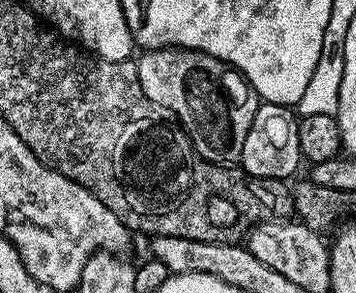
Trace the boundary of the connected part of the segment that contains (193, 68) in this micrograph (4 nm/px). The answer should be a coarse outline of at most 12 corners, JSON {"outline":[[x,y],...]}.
{"outline":[[193,48],[135,61],[142,94],[202,159],[235,165],[262,103]]}

